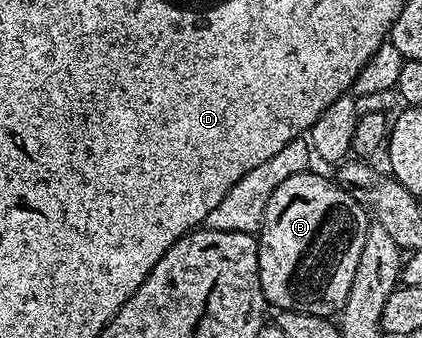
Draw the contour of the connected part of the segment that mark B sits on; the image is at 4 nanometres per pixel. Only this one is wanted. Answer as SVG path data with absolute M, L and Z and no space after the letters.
M310 174L288 177L288 181L284 181L268 201L262 229L256 235L259 279L263 295L271 308L330 317L341 312L348 301L348 289L352 289L352 277L356 277L356 264L364 250L364 237L368 233L371 220L366 208L339 187L333 178L325 179L322 175Z

